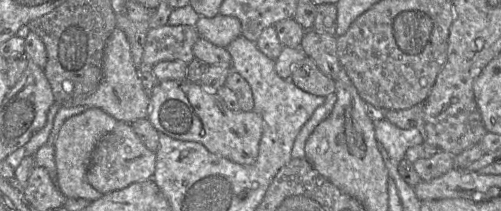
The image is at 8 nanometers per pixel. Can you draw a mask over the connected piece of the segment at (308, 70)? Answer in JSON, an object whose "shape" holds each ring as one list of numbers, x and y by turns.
{"shape":[[308,56,291,65,290,80,301,90,326,97,335,92,335,82,321,72]]}

